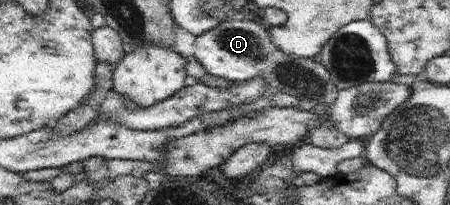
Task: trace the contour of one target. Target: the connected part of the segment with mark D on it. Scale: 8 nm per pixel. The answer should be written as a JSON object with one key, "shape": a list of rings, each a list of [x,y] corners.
{"shape":[[[245,19],[220,23],[218,27],[197,37],[194,57],[208,74],[238,83],[262,76],[266,79],[268,87],[298,98],[300,110],[307,110],[319,117],[319,124],[306,135],[310,144],[324,149],[336,149],[347,142],[347,135],[327,120],[328,108],[336,102],[337,88],[332,84],[326,67],[312,58],[286,56],[280,48],[276,48],[269,31],[260,24]]]}

